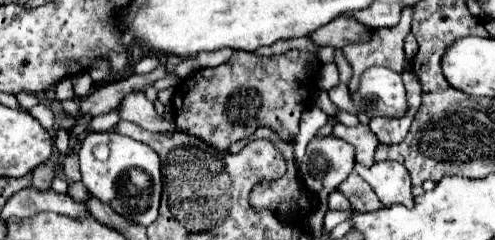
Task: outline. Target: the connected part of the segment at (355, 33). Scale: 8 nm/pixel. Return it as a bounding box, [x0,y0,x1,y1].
[308,16,370,48]

